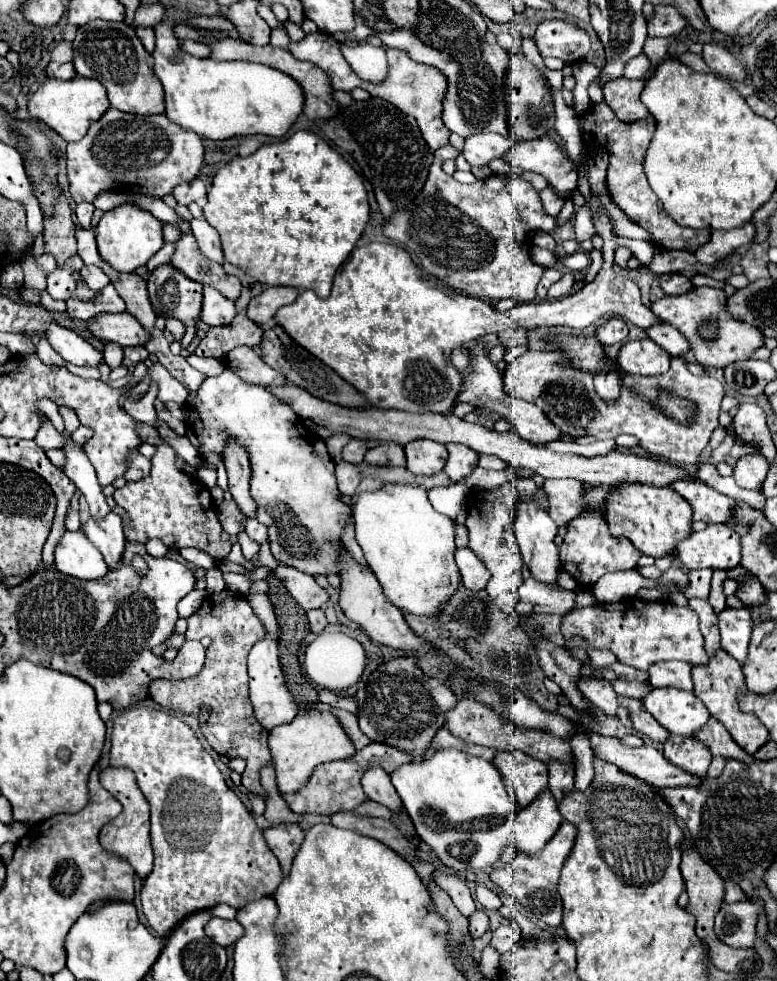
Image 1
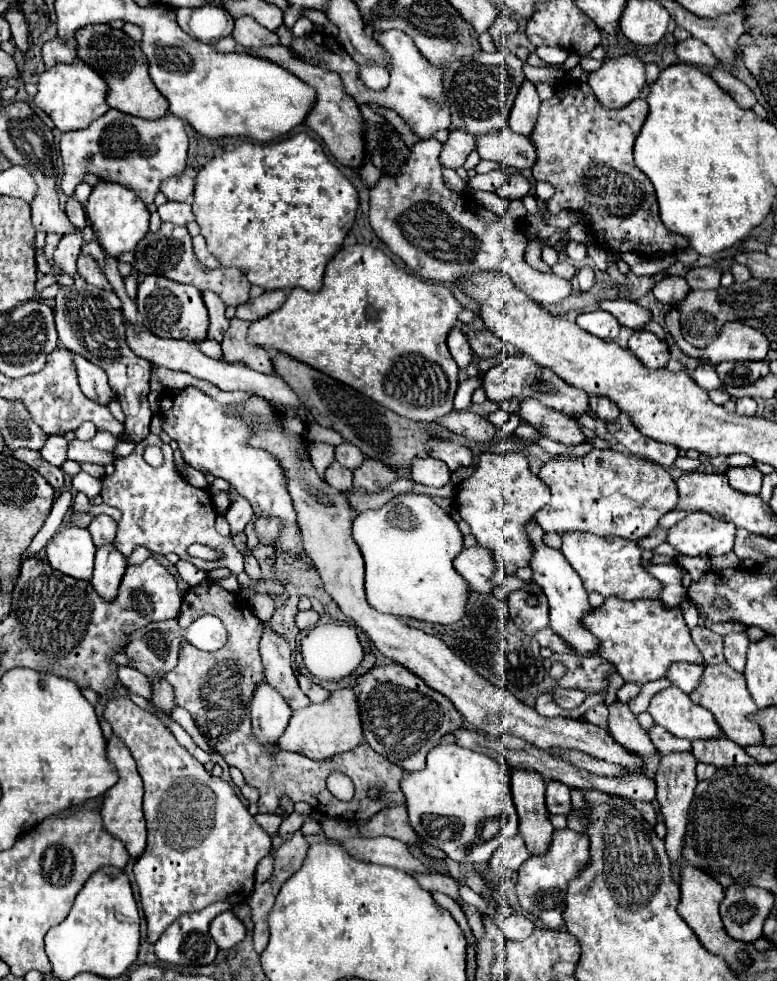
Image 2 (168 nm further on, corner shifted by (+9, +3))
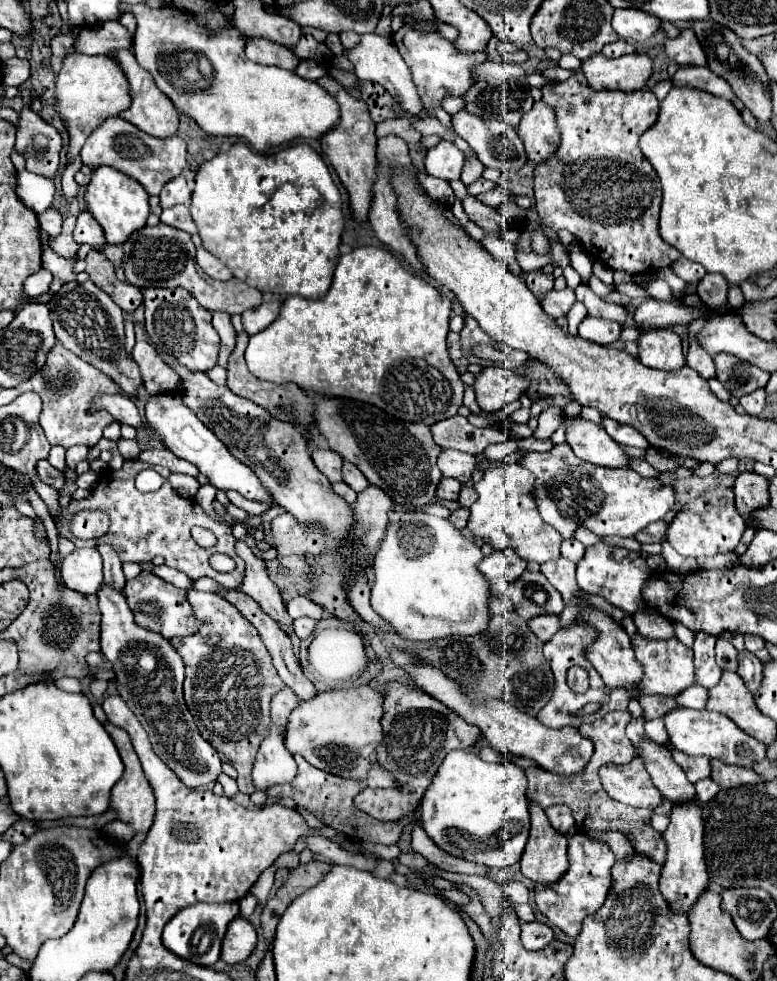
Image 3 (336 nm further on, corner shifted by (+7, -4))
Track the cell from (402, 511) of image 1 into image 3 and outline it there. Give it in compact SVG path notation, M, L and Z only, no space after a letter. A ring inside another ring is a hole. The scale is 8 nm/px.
M406 511L400 521L390 523L380 551L374 557L374 583L372 583L372 607L386 619L392 629L410 641L432 641L450 635L480 635L490 621L490 585L478 571L478 563L484 559L480 547L462 537L462 533L440 517L426 515L422 511Z

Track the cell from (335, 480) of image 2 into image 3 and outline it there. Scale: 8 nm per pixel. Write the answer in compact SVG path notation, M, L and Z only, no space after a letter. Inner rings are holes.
M312 449L312 461L320 473L328 477L328 481L342 481L342 463L344 459L332 449Z

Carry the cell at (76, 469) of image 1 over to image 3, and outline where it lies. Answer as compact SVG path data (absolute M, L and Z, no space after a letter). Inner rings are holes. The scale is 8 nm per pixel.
M98 545L96 547L104 559L104 583L118 587L120 591L124 589L124 573L122 573L122 561L118 559L118 553L110 545Z

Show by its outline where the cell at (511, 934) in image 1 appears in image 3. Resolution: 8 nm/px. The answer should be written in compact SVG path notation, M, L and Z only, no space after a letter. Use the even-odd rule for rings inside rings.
M532 921L532 923L522 923L522 935L520 937L522 937L522 945L528 951L540 951L540 949L548 947L548 943L554 941L554 931L546 923Z

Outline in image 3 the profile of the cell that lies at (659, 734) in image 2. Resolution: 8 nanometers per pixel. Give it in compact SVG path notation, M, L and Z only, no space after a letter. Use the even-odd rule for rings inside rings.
M672 749L672 757L674 761L684 769L686 777L690 783L696 783L700 779L706 779L710 777L712 773L712 767L710 767L710 759L704 759L704 757L690 757L678 749Z

